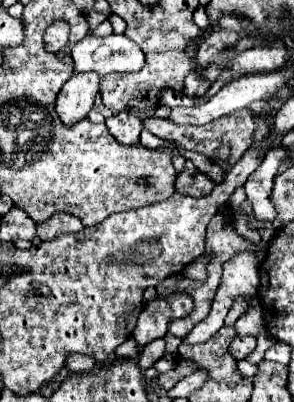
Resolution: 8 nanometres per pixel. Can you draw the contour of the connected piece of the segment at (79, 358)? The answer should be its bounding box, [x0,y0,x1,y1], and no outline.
[66,353,96,373]

